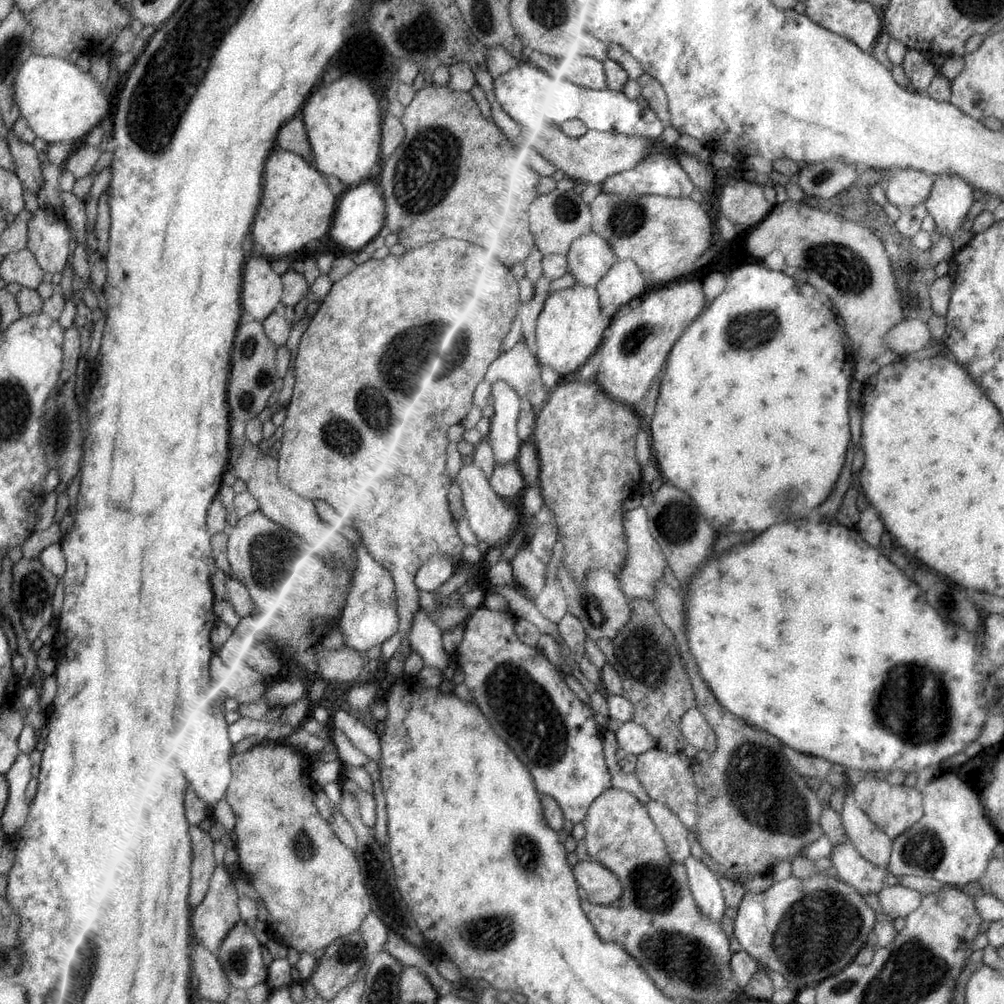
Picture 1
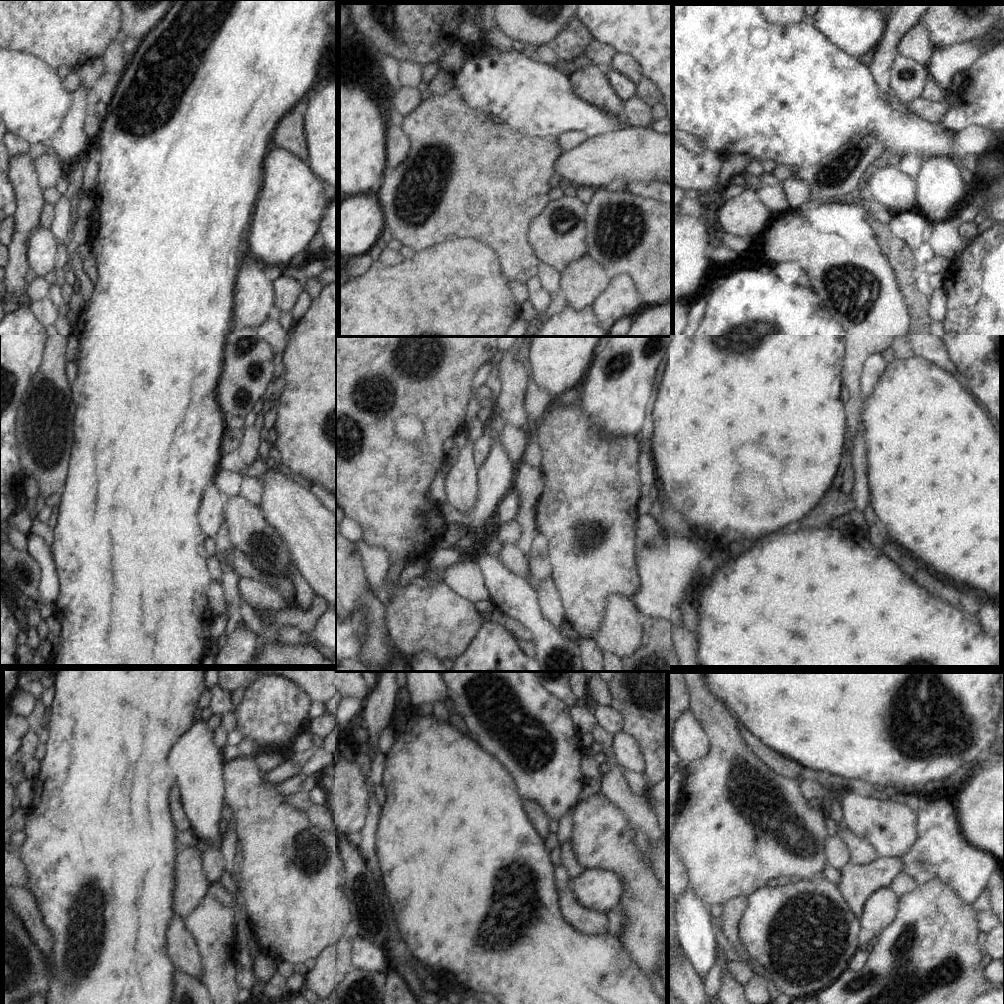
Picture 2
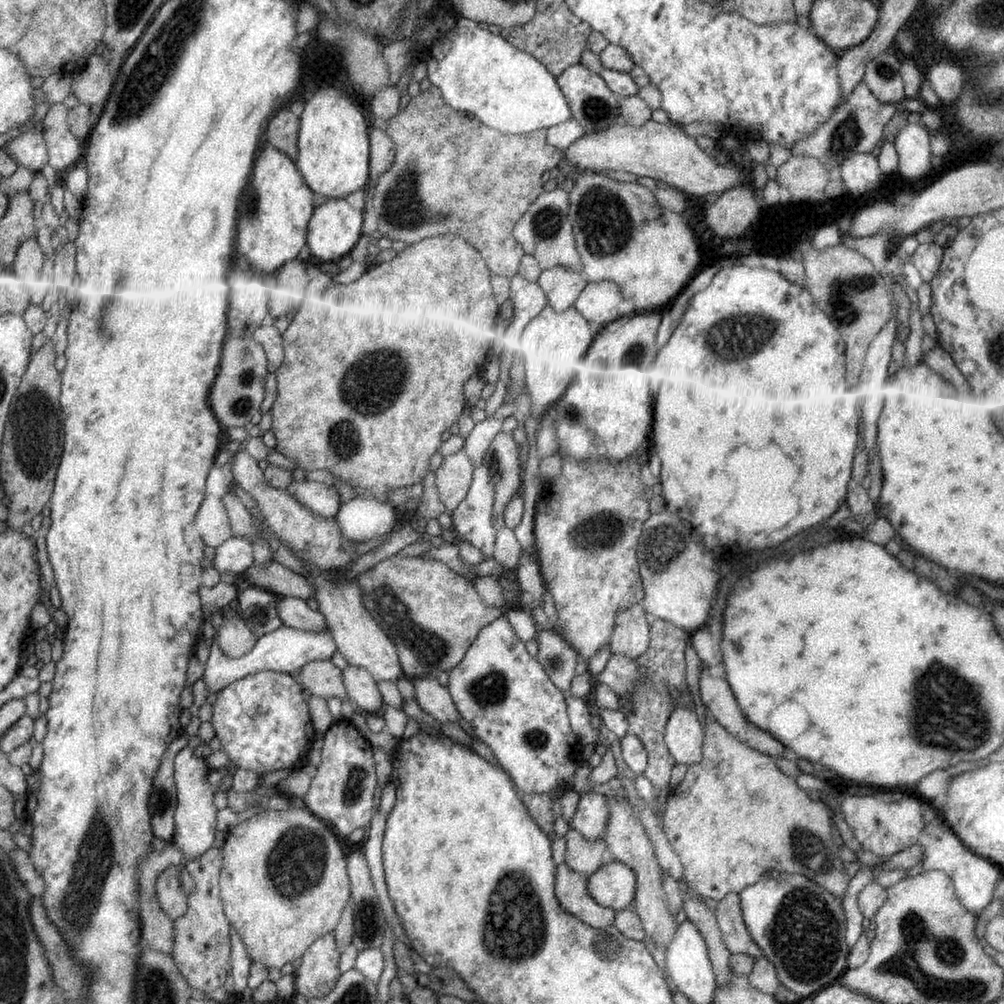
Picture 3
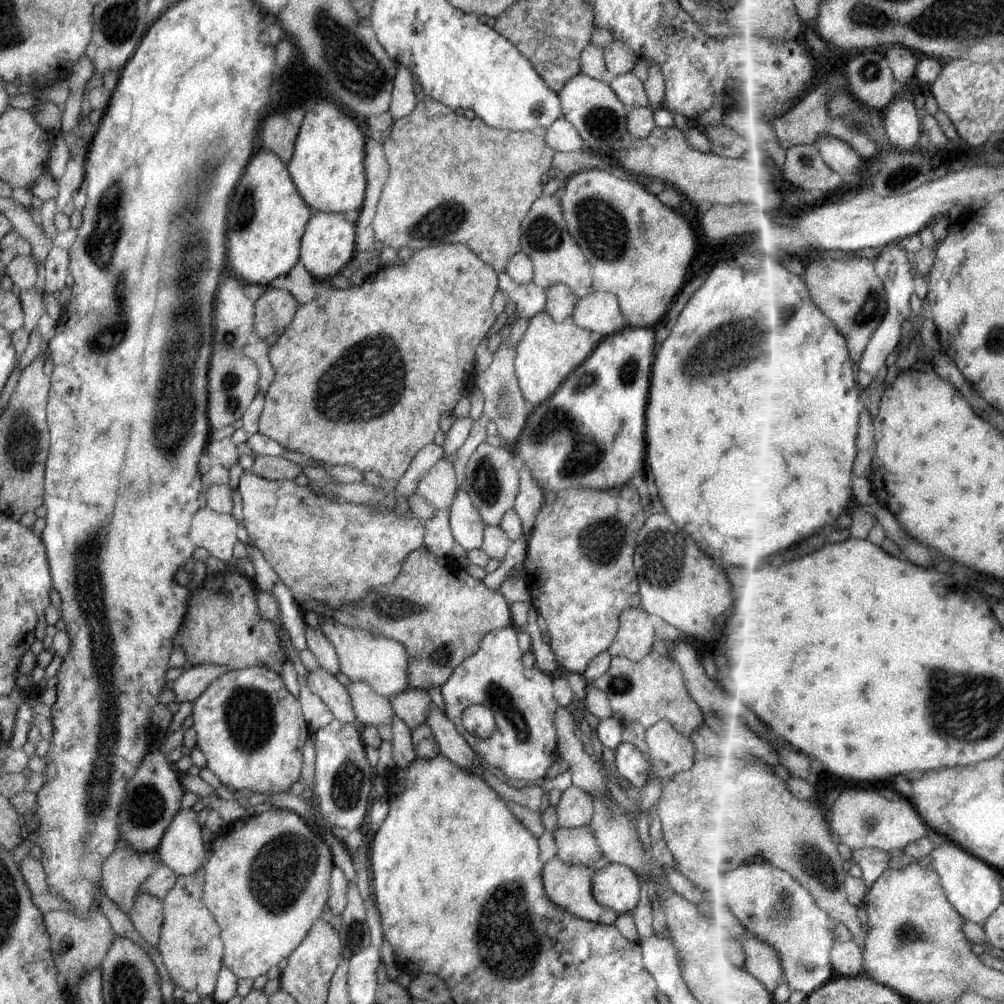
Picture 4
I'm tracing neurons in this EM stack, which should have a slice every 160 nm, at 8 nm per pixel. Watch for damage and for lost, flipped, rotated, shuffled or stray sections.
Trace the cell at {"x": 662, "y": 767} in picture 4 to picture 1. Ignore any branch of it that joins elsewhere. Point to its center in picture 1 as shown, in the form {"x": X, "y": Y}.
{"x": 694, "y": 728}

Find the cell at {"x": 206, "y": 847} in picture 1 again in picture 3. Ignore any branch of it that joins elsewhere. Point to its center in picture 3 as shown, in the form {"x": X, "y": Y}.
{"x": 174, "y": 902}

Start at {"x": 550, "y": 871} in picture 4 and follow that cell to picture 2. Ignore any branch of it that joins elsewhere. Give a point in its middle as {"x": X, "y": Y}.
{"x": 588, "y": 922}

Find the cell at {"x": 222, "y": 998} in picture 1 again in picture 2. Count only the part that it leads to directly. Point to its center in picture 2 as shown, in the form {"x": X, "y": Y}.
{"x": 183, "y": 948}

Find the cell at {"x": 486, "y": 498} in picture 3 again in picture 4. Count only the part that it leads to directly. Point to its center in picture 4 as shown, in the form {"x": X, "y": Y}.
{"x": 469, "y": 527}

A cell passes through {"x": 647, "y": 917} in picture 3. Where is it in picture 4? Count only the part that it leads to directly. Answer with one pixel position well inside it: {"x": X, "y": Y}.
{"x": 586, "y": 775}

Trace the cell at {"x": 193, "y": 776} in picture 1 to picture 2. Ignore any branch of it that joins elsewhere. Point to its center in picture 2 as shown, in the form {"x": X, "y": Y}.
{"x": 201, "y": 766}

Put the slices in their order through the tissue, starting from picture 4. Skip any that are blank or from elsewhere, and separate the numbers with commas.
4, 3, 2, 1

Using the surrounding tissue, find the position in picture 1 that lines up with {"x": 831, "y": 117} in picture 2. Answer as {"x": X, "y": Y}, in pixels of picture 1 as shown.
{"x": 828, "y": 108}

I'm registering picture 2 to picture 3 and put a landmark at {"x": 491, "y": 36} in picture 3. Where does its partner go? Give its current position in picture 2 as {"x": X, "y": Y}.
{"x": 500, "y": 40}

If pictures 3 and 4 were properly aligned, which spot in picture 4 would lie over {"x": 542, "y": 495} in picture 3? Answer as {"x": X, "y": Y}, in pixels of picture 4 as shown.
{"x": 539, "y": 499}

